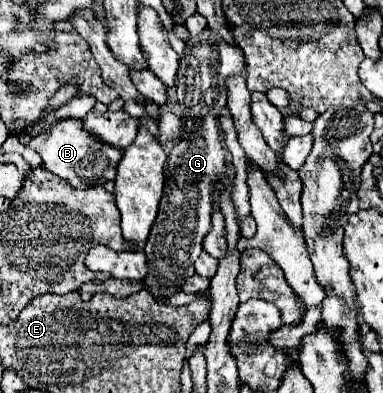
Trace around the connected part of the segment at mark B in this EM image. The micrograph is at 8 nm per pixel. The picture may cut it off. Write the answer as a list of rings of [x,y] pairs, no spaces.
[[[78,119],[58,121],[50,129],[50,133],[32,137],[26,147],[40,153],[46,171],[68,181],[76,189],[96,187],[96,185],[104,185],[106,181],[112,181],[116,177],[118,159],[122,155],[122,151],[114,151],[112,147],[106,147],[104,143],[90,139],[86,135],[86,131],[82,131],[82,121],[78,121]]]

